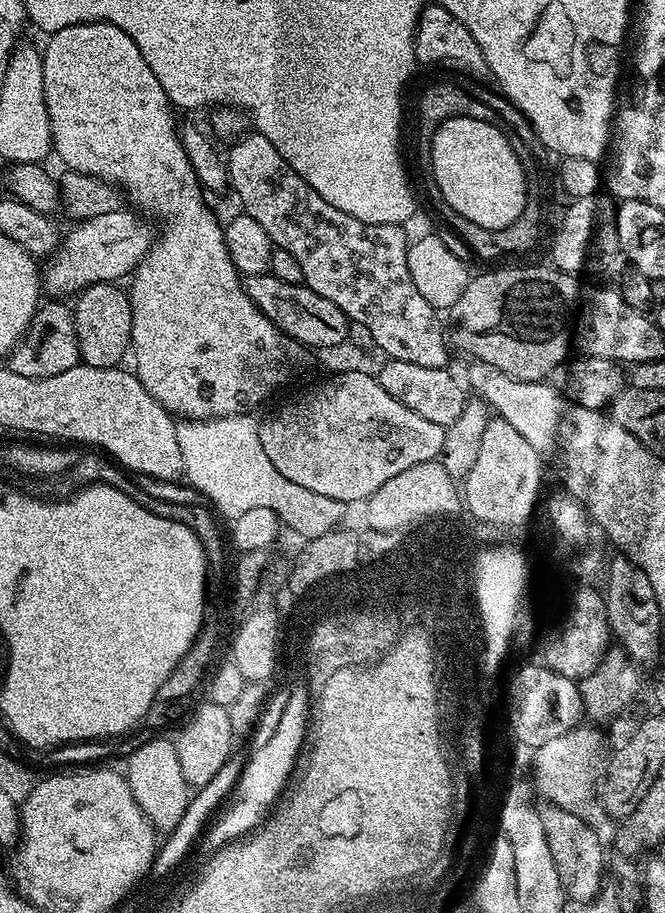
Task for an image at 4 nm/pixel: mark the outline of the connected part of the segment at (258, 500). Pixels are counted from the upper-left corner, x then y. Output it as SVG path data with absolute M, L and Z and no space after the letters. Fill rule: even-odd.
M252 414L215 416L213 420L177 423L178 450L182 450L187 483L196 488L221 517L231 518L245 510L266 506L266 510L274 510L280 517L287 531L289 528L305 536L308 542L341 527L349 505L338 498L326 498L326 494L314 494L314 490L306 490L306 486L298 486L298 482L290 478L282 478L282 474L274 470L274 462L266 458L266 450L262 450L258 420L254 417Z

